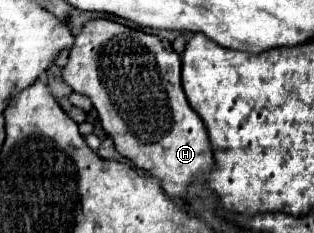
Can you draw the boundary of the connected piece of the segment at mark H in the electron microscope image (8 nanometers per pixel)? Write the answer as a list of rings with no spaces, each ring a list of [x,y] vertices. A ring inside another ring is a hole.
[[[88,20],[74,36],[68,64],[62,68],[64,82],[78,94],[86,94],[102,122],[106,134],[114,140],[116,150],[130,158],[138,168],[150,172],[162,182],[168,198],[188,202],[188,188],[194,178],[204,178],[214,168],[214,154],[202,118],[190,108],[180,88],[180,56],[172,44],[154,34],[132,30],[114,20]]]

